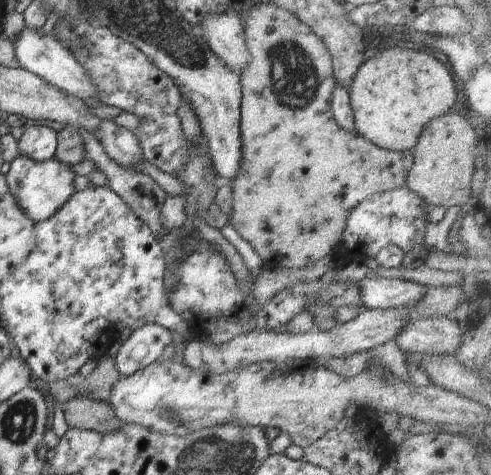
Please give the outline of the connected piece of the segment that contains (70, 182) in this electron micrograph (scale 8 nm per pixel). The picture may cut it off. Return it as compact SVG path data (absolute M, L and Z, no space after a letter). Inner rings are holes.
M18 155L11 163L5 179L16 202L20 205L25 215L35 223L48 220L58 212L59 208L73 195L74 177L69 165L60 162L56 158L36 162L24 155Z

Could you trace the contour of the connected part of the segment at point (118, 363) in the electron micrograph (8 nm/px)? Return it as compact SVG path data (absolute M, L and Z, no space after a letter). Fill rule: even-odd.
M145 324L134 330L121 344L114 359L115 367L122 377L132 376L155 361L162 359L162 352L173 343L172 333L157 324Z

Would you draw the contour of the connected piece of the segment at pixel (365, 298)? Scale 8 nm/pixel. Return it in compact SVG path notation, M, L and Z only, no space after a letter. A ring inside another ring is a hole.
M376 276L362 279L355 284L361 296L361 303L367 309L393 309L408 306L420 300L428 287L404 279L385 279Z

